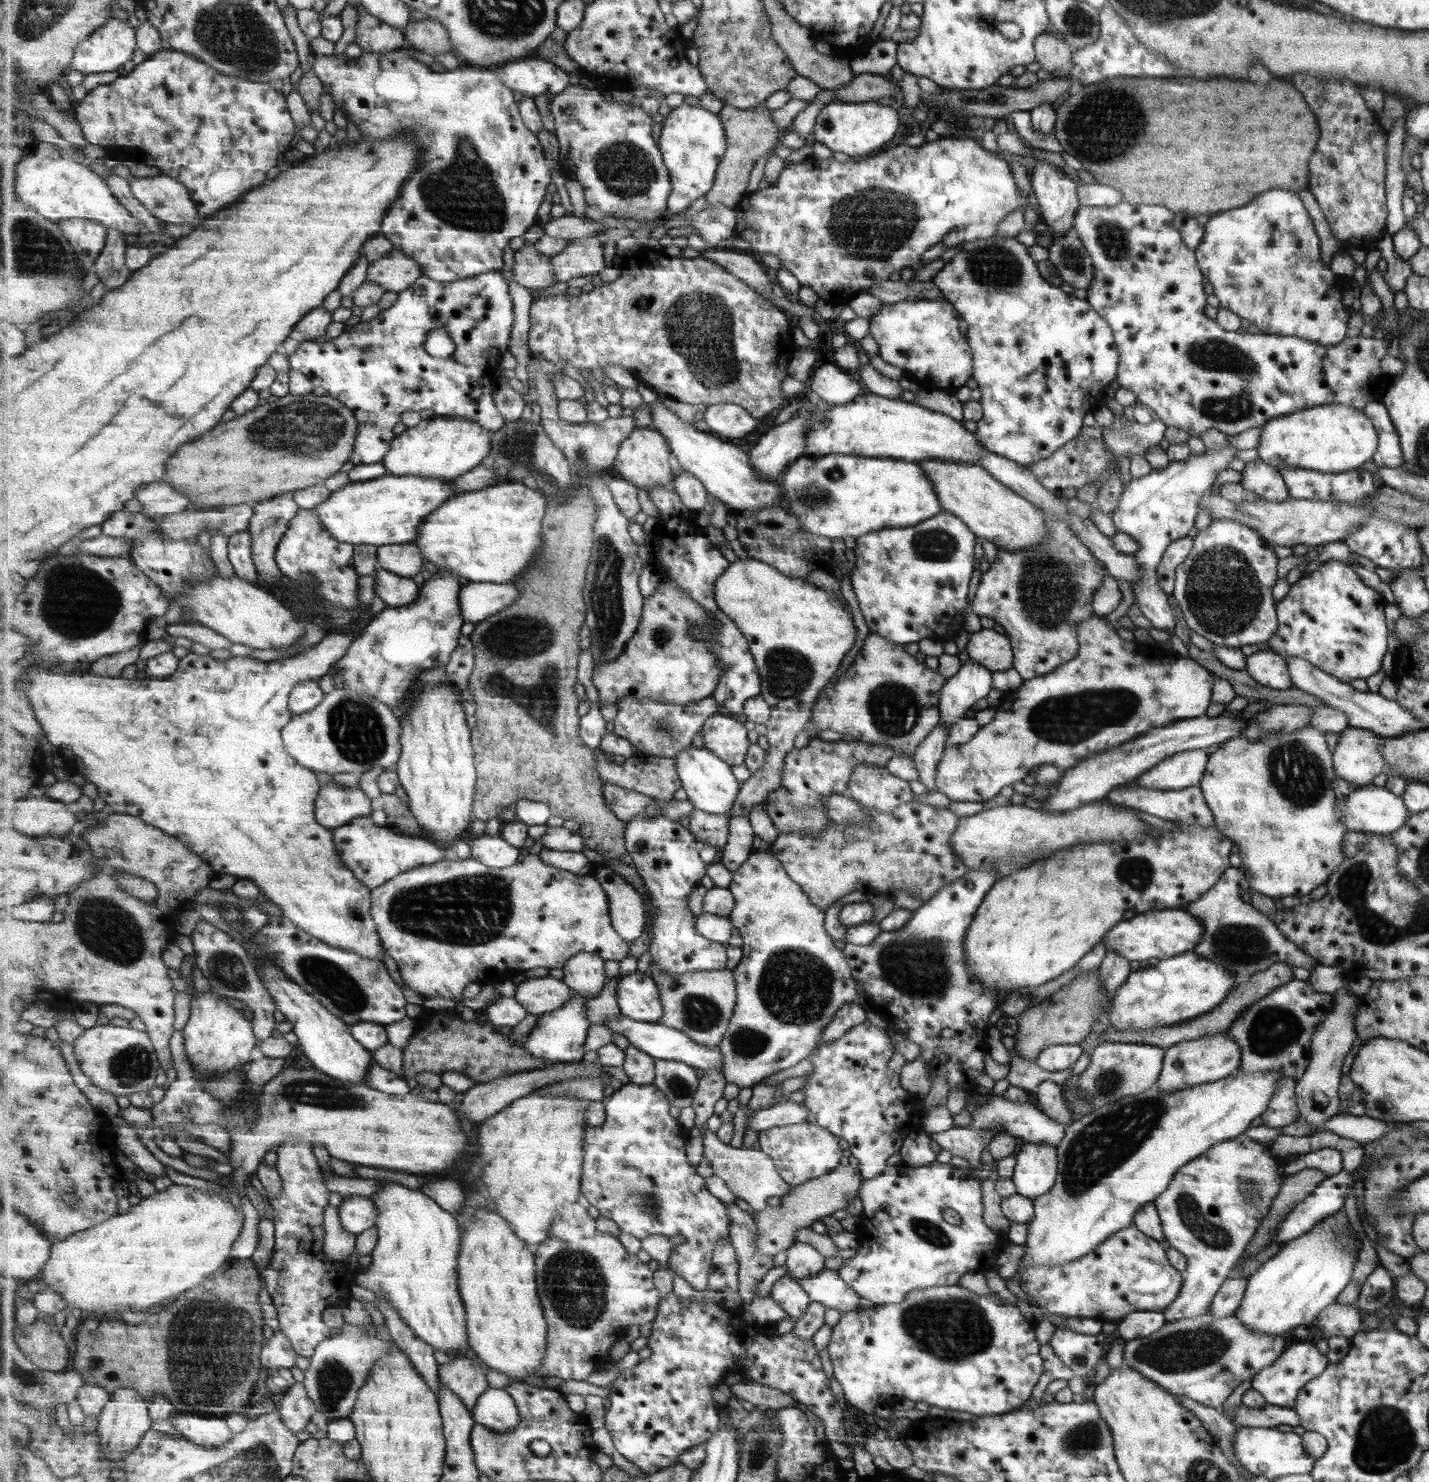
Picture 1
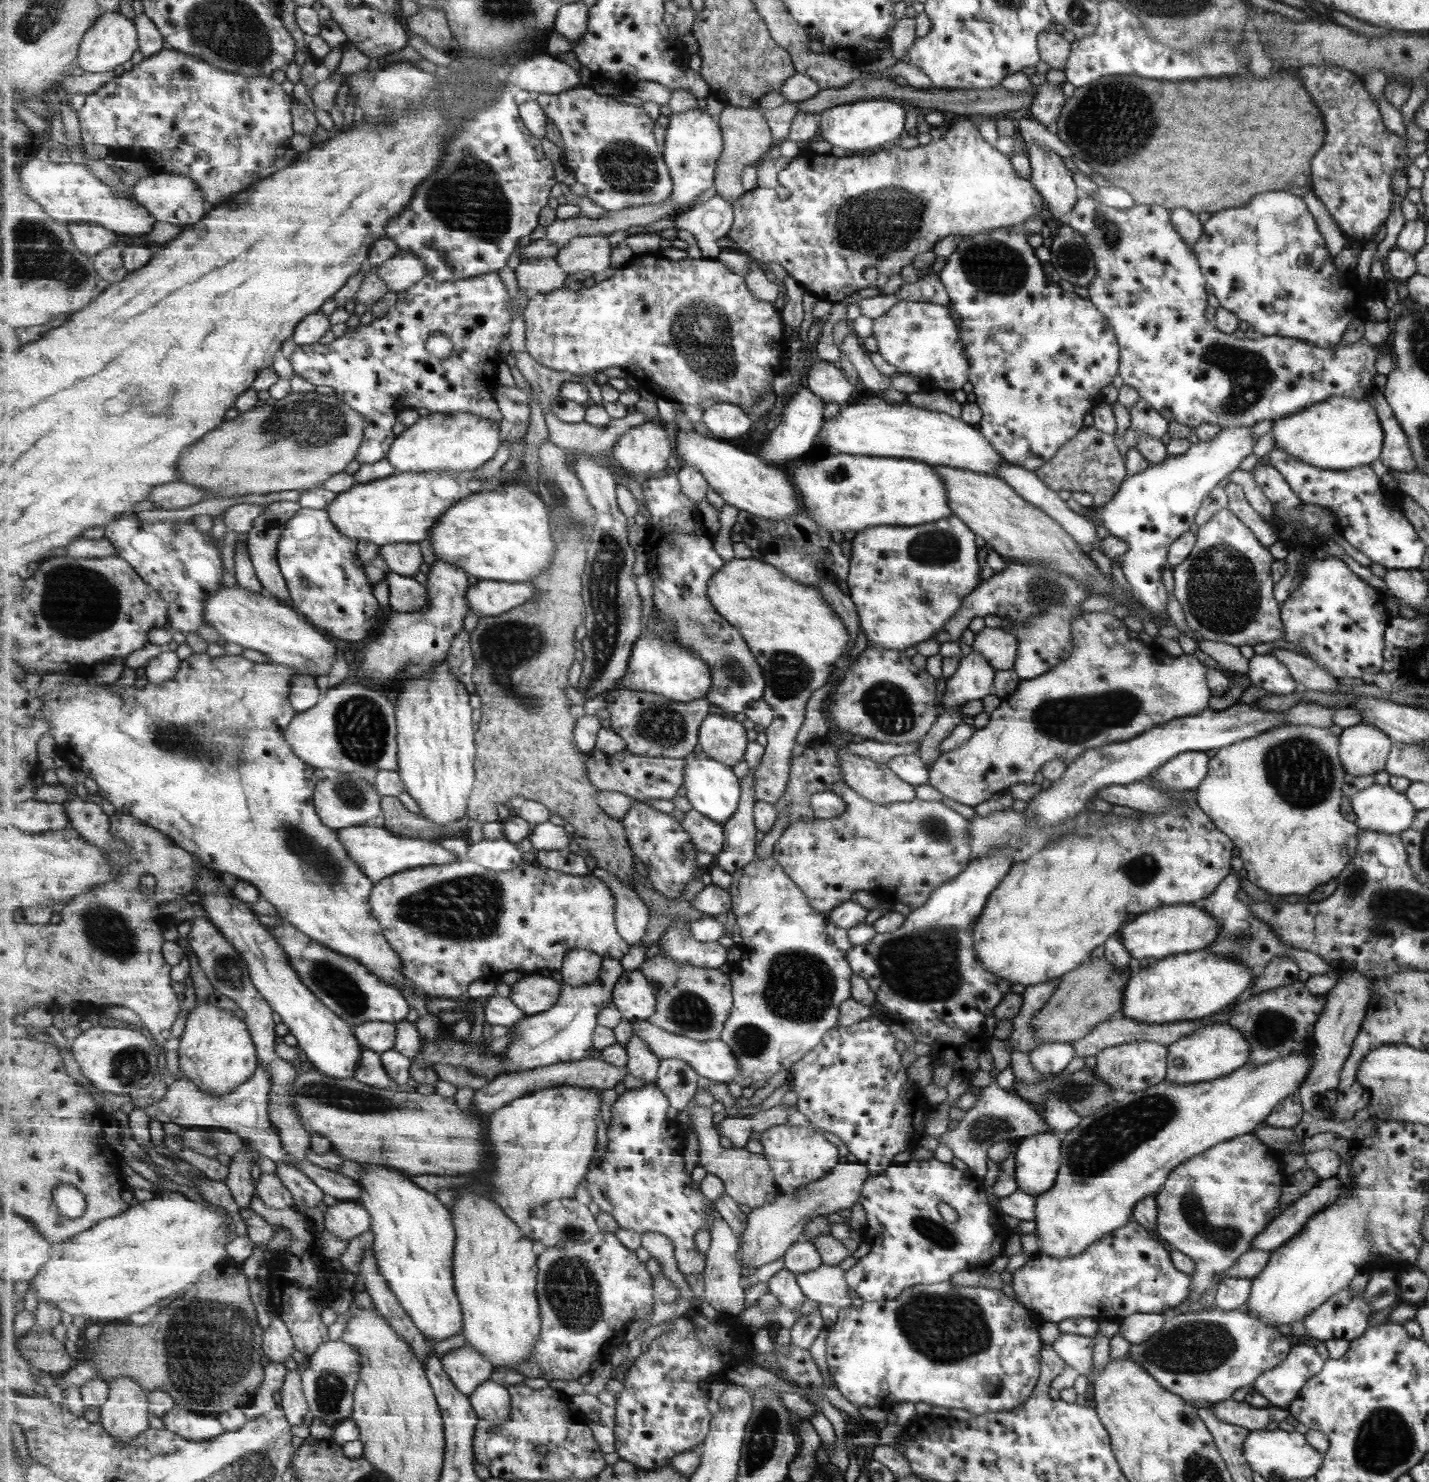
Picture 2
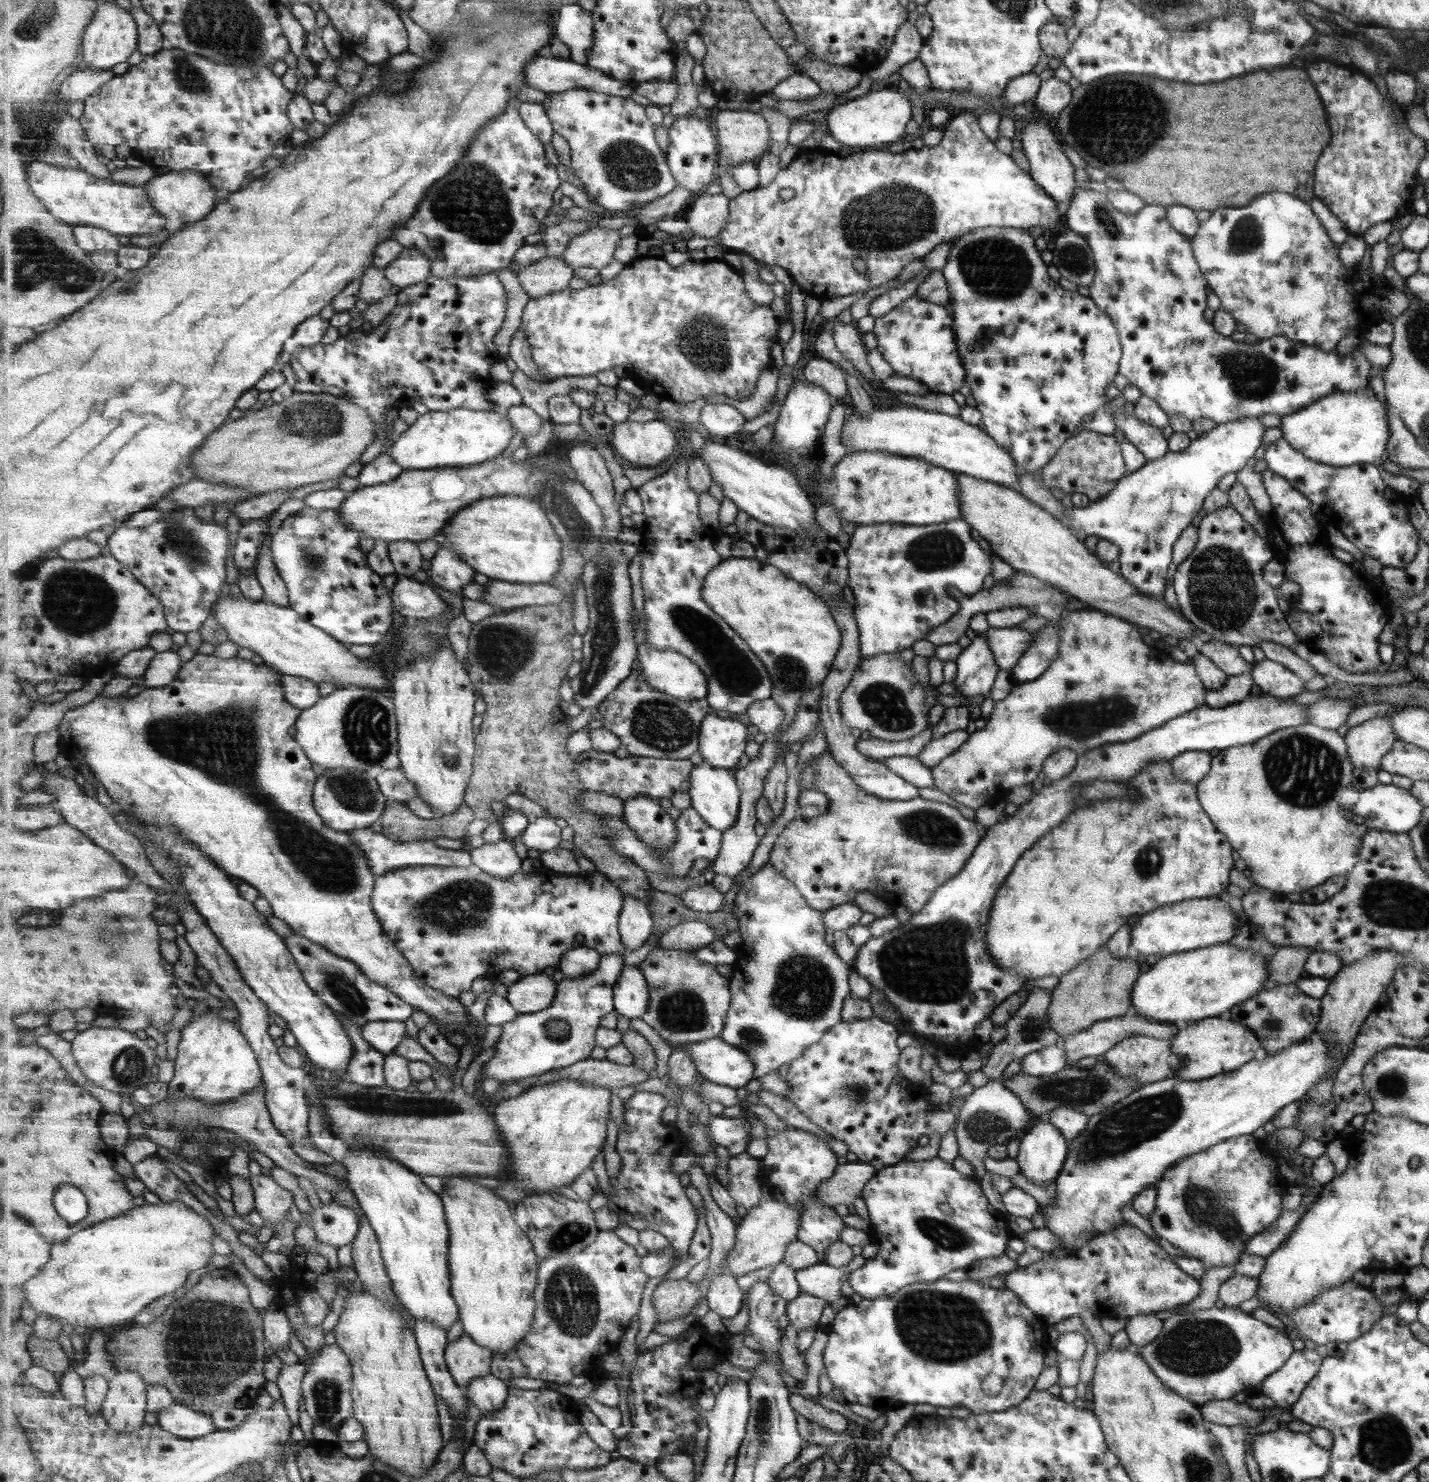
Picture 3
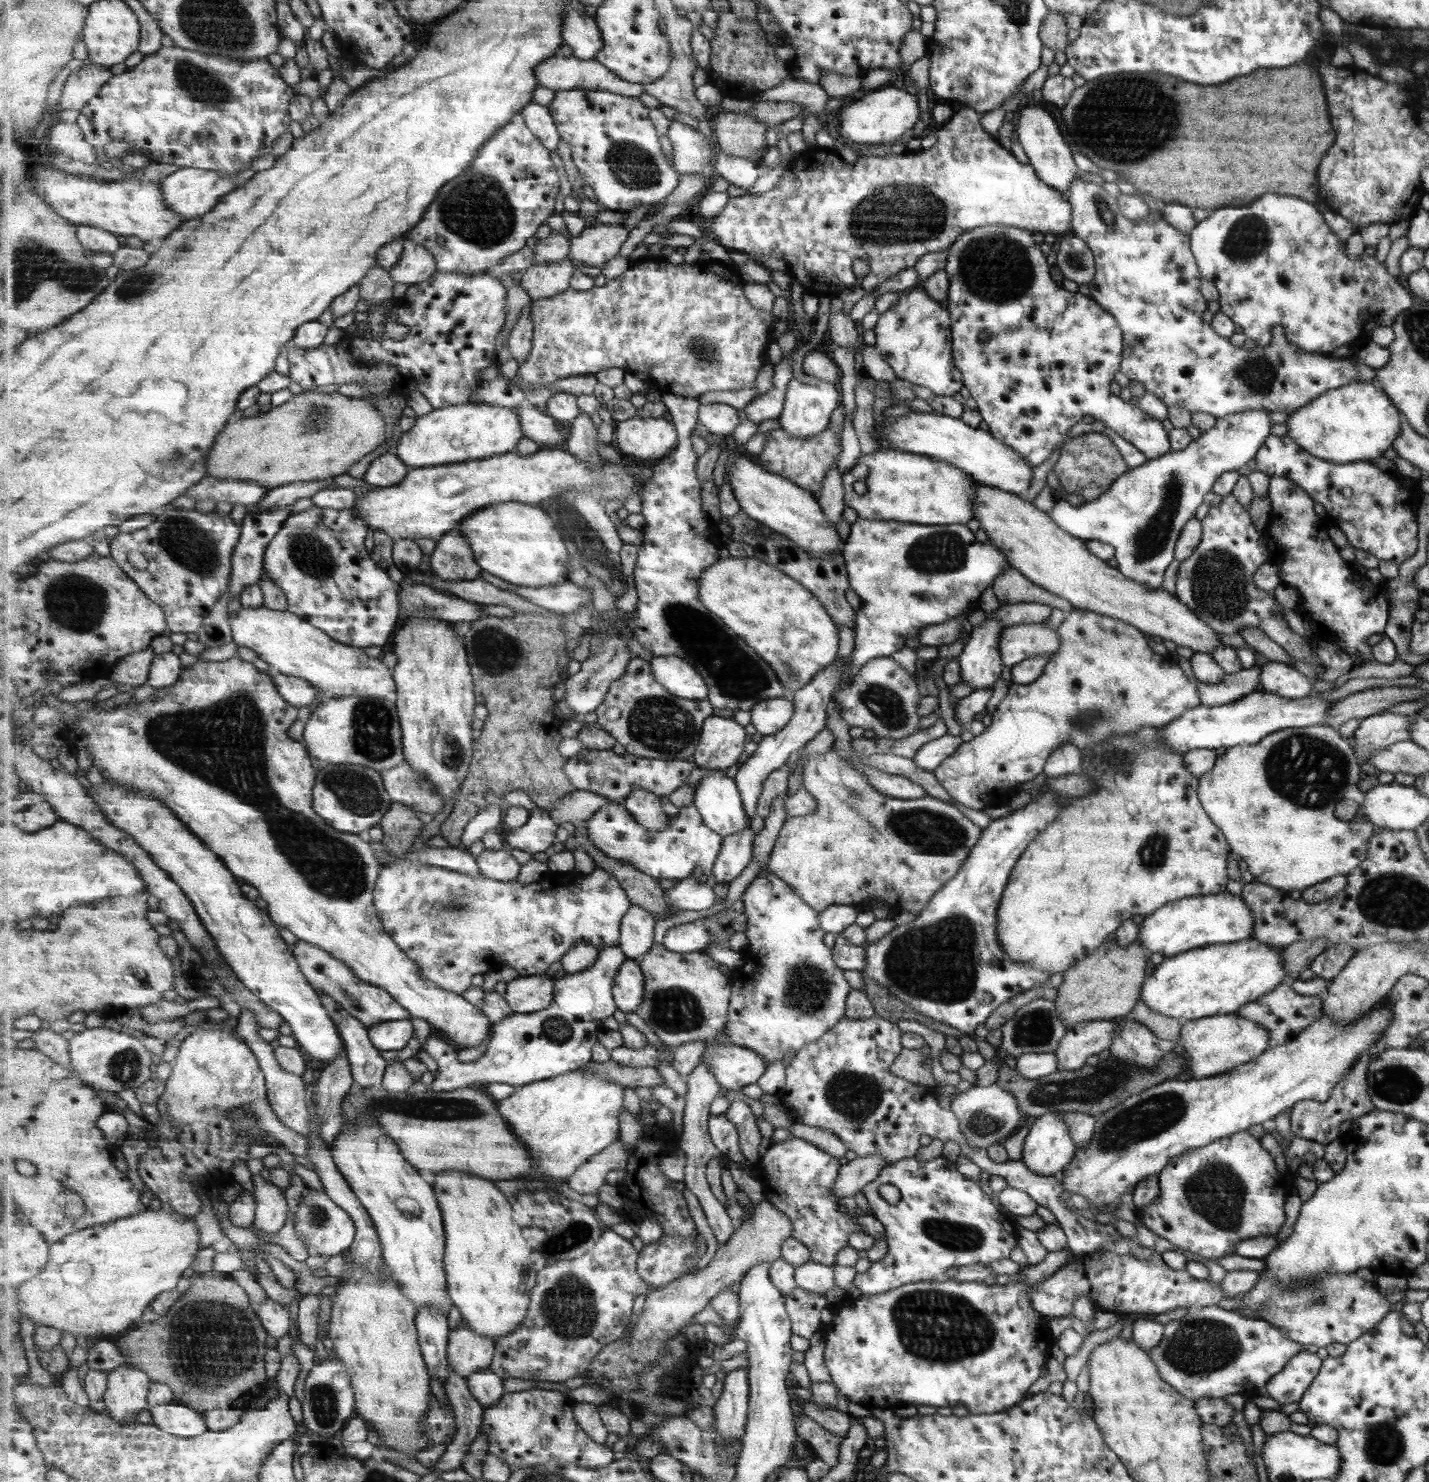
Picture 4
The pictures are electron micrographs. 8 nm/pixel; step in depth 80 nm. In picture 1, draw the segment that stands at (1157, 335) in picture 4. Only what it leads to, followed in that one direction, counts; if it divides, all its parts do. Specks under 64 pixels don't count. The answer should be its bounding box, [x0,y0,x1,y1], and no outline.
[1073,201,1391,438]

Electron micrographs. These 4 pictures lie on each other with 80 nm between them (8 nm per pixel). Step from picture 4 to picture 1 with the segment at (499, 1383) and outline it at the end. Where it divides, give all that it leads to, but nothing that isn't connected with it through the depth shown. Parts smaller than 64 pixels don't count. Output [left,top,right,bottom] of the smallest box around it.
[474,1388,522,1434]

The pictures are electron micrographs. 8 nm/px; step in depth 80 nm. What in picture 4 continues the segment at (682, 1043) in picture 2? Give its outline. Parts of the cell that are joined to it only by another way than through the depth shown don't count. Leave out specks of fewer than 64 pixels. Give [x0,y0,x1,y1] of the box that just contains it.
[702,1040,767,1091]

